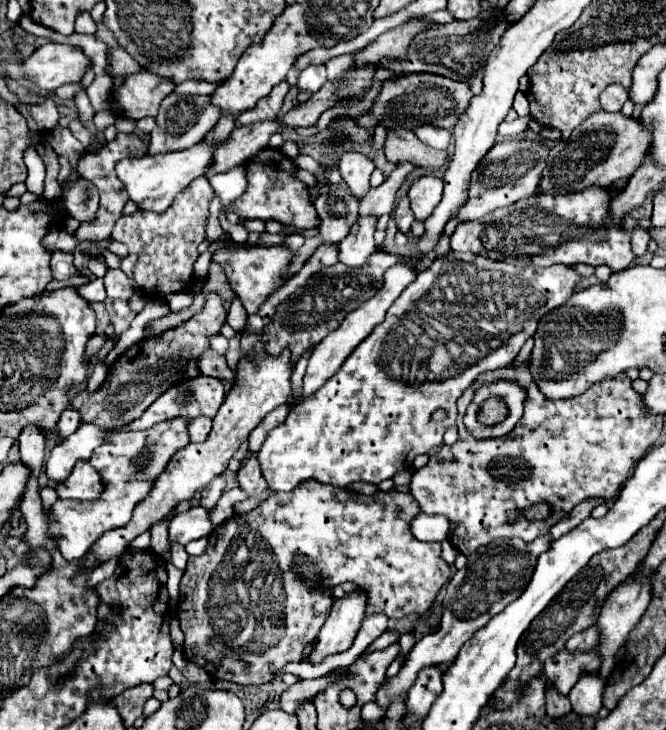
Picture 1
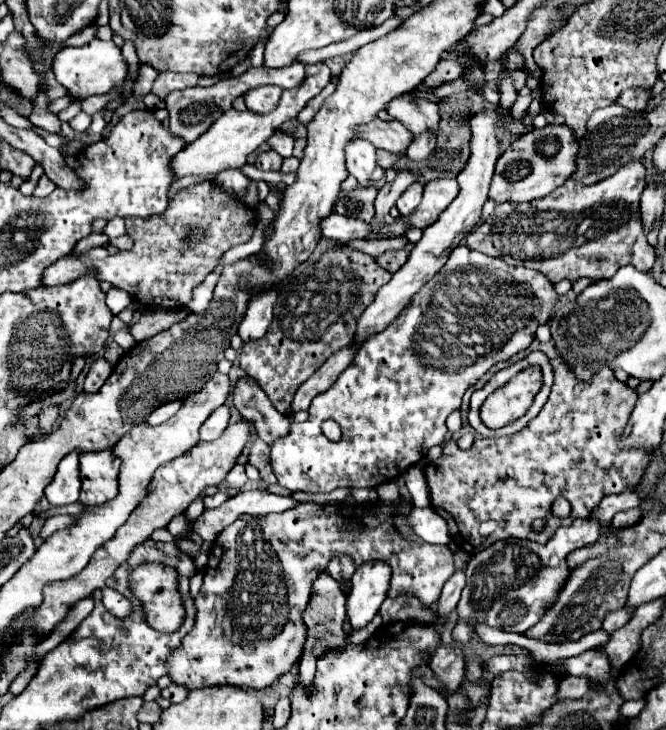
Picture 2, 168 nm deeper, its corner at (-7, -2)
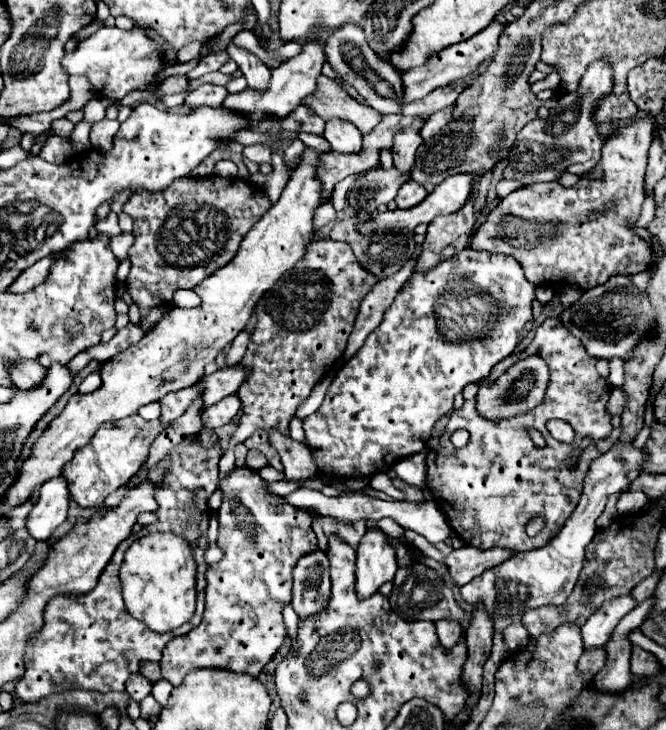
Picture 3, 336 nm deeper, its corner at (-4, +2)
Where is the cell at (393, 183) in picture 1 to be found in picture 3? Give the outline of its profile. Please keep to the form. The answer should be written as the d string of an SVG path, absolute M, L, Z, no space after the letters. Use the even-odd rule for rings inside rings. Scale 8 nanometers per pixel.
M449 106L449 108L445 108L445 110L439 110L439 112L431 114L431 116L427 118L427 122L425 122L425 128L421 130L423 140L433 138L433 136L451 120L451 114L453 114L453 106Z

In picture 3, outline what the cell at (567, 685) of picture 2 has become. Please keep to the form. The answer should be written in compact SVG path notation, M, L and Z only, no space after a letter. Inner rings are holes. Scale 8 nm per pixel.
M593 648L591 652L585 650L583 656L579 658L579 670L597 674L605 664L605 648Z

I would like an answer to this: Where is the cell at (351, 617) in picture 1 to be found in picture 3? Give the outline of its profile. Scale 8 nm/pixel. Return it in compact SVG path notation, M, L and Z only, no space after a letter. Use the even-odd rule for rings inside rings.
M367 528L363 540L357 548L357 596L367 598L381 588L381 584L393 580L397 572L397 552L389 544L389 536L379 528Z

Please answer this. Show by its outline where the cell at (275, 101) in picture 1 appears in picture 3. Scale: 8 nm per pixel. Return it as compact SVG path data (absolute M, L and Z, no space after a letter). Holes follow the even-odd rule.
M235 44L227 46L227 54L237 62L239 70L243 72L243 76L249 82L249 88L255 88L255 90L265 90L267 88L271 70L255 54L251 54L249 50L239 48Z

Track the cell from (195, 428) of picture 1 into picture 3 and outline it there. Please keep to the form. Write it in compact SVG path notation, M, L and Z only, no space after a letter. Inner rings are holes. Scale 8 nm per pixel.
M227 396L221 402L209 406L203 410L203 426L207 428L219 428L233 420L233 416L241 410L239 396Z

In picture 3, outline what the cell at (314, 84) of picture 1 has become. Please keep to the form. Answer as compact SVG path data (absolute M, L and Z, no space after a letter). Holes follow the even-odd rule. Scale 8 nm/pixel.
M311 36L311 38L307 38L307 42L303 44L303 48L297 56L289 58L287 62L283 62L281 66L271 70L269 88L265 92L245 88L243 92L229 94L223 102L223 106L231 108L231 110L237 110L241 114L247 114L251 120L255 120L255 124L265 114L275 114L279 118L285 118L289 112L293 112L293 108L297 108L301 104L301 100L305 100L305 96L309 96L315 90L315 82L317 82L317 76L321 74L323 64L325 64L325 52L323 52L323 46L321 46L321 38Z

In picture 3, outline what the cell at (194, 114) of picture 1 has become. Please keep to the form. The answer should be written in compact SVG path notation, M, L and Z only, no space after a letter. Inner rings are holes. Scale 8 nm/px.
M201 84L197 90L189 92L185 98L185 104L191 108L199 108L199 106L221 106L223 100L227 96L227 90L223 86L215 86L215 84Z

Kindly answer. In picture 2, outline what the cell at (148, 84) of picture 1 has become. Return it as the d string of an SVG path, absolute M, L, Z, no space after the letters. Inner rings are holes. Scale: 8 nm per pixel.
M160 72L154 86L152 86L152 94L156 94L158 98L166 98L170 92L174 90L184 90L188 86L196 86L198 76L196 74L176 74L176 72Z

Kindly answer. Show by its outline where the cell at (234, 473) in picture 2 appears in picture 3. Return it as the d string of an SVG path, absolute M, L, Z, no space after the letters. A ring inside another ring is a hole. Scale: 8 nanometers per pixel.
M249 450L245 464L247 464L249 468L253 468L253 470L261 470L261 468L269 466L269 460L267 460L265 454L261 454L261 452L257 452L257 450Z

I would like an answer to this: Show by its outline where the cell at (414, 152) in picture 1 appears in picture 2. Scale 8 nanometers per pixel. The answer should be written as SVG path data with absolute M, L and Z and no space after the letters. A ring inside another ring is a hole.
M380 118L368 124L368 128L360 132L360 136L368 138L368 142L372 142L376 148L382 148L390 154L404 154L414 140L412 132L408 132L398 120L384 122Z

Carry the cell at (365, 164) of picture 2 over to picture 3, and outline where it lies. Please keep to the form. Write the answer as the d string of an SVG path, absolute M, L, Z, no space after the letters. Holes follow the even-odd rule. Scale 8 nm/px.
M341 118L327 120L323 136L329 140L329 144L335 152L351 154L351 152L361 150L363 136L361 136L361 132L357 132L357 126L353 126L349 120L341 120Z

